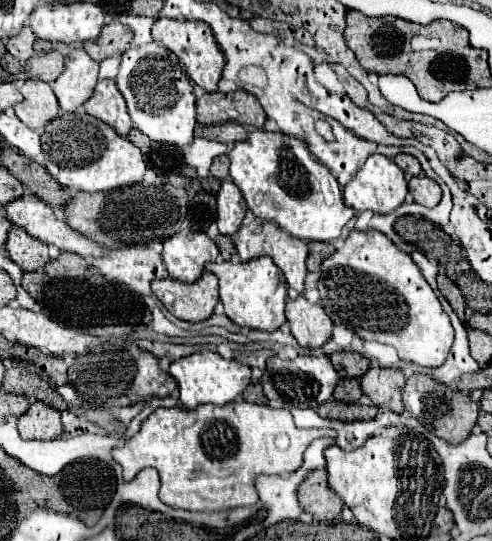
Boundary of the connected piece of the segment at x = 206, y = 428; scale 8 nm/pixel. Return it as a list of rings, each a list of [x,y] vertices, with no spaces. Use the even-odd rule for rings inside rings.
[[[230,402],[228,406],[216,406],[216,404],[204,404],[204,406],[198,406],[196,410],[186,410],[186,408],[158,408],[150,414],[150,418],[142,424],[140,432],[134,434],[130,440],[126,440],[126,444],[122,448],[114,448],[112,450],[112,456],[114,460],[124,468],[124,480],[130,482],[140,470],[144,468],[156,468],[158,474],[160,474],[160,480],[162,480],[162,490],[160,490],[160,500],[172,508],[182,508],[182,510],[206,510],[206,512],[212,512],[212,510],[228,510],[228,508],[238,508],[238,506],[254,506],[258,502],[258,494],[256,494],[256,478],[260,474],[266,474],[266,476],[288,476],[292,472],[296,472],[302,462],[304,462],[304,450],[308,448],[308,444],[316,438],[336,438],[336,432],[334,430],[328,430],[328,428],[310,428],[310,430],[300,430],[294,426],[292,422],[292,416],[288,410],[276,410],[276,408],[270,408],[270,406],[258,406],[258,404],[250,404],[250,402]]]

